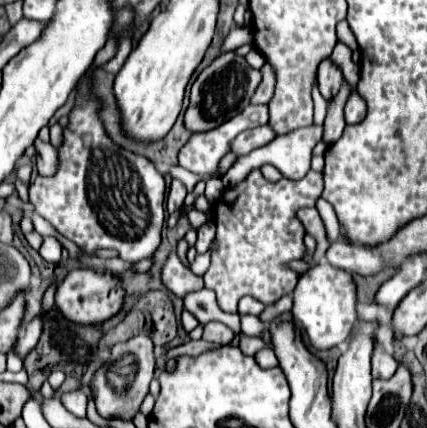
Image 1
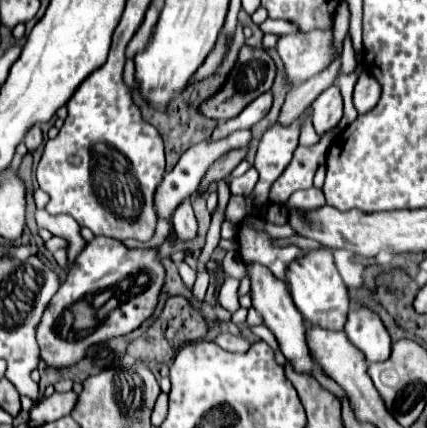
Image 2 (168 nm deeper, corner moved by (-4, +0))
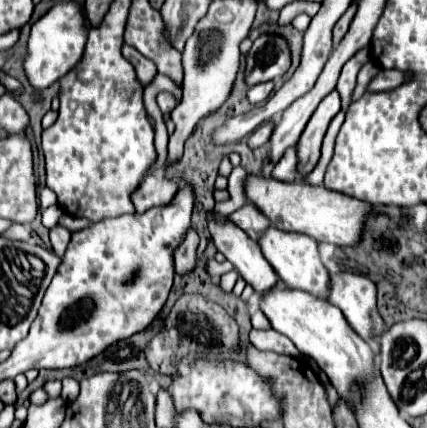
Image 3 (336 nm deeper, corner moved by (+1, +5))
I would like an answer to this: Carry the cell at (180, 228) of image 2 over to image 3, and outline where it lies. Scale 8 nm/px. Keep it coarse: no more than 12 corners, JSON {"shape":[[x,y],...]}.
{"shape":[[190,229],[174,253],[176,273],[196,267],[198,235]]}

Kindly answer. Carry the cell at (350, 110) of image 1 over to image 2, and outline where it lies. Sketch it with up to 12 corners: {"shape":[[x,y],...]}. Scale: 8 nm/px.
{"shape":[[361,72],[353,102],[359,114],[369,112],[381,96],[379,82]]}

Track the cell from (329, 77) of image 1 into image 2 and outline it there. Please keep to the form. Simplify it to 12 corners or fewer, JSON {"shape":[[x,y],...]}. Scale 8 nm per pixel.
{"shape":[[329,86],[313,104],[313,126],[325,134],[343,116],[343,98]]}

